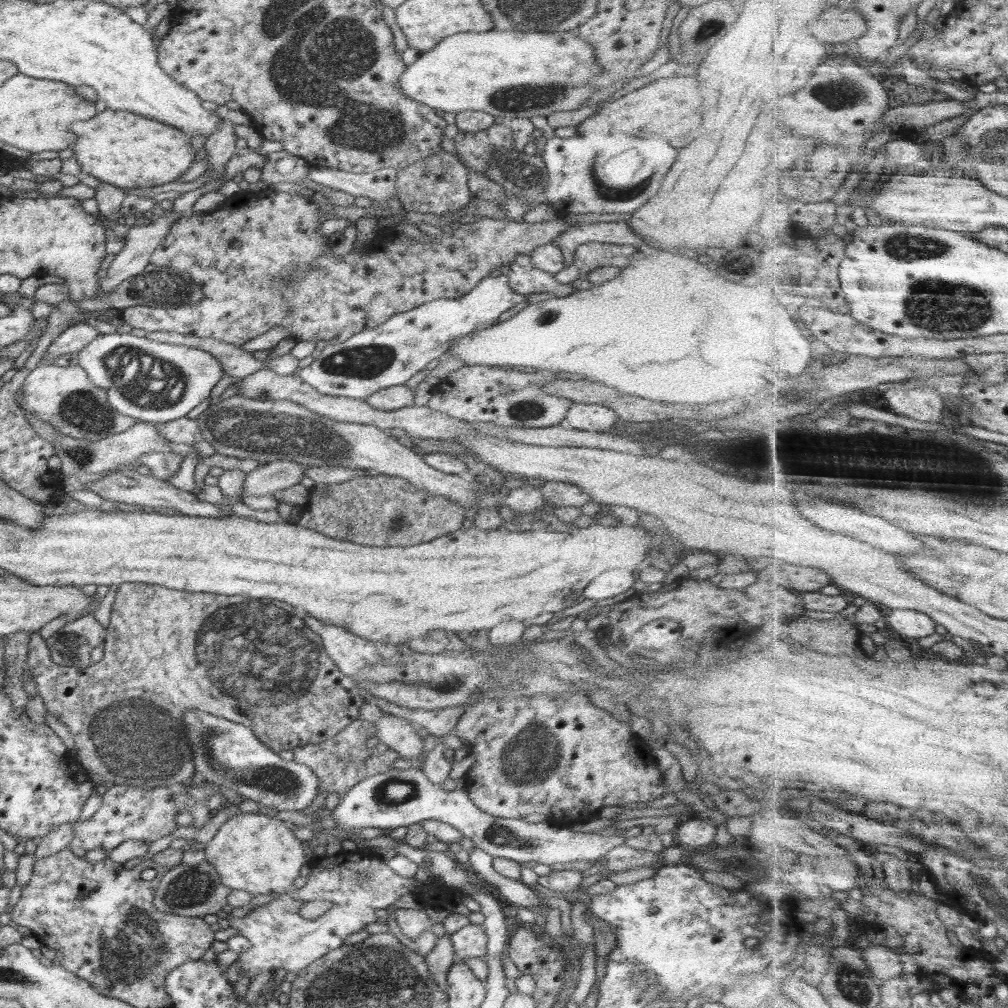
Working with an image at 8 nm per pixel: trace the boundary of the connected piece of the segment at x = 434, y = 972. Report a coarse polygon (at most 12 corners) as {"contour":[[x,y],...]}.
{"contour":[[449,935],[437,936],[425,956],[431,977],[443,991],[456,959]]}

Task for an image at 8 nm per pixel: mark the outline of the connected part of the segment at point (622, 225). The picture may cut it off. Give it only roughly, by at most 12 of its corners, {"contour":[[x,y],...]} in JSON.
{"contour":[[626,220],[570,224],[556,239],[568,266],[575,248],[643,242]]}

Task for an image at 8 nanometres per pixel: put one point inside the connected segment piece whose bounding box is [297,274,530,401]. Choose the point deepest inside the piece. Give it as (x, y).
(387, 355)

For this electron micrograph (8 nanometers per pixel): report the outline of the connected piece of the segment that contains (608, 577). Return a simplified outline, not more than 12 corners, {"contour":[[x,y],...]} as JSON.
{"contour":[[608,570],[584,588],[595,601],[618,596],[637,582],[634,572]]}

